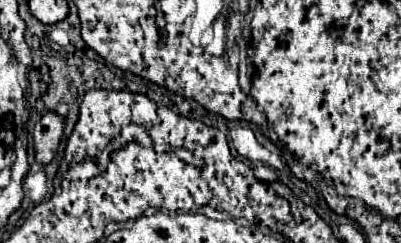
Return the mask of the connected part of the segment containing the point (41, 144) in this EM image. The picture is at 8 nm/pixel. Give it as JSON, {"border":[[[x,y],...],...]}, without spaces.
{"border":[[[54,111],[46,113],[40,119],[38,127],[34,129],[34,153],[40,165],[48,165],[54,159],[54,153],[58,151],[60,145],[62,129],[64,129],[64,117],[60,117]]]}

